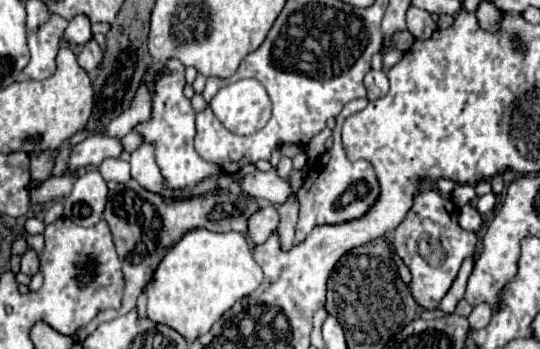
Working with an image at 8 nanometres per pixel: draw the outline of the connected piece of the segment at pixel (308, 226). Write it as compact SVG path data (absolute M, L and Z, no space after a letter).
M359 98L349 102L341 114L337 116L337 126L333 128L333 146L319 158L315 166L309 168L305 182L301 190L297 192L299 198L299 222L297 222L297 234L295 234L295 244L303 242L309 232L315 226L321 224L343 224L349 220L359 220L369 212L369 208L377 202L379 196L379 184L377 184L377 174L373 172L373 166L367 160L357 160L349 162L345 156L345 150L341 146L341 126L347 116L363 110L367 106L367 98Z

